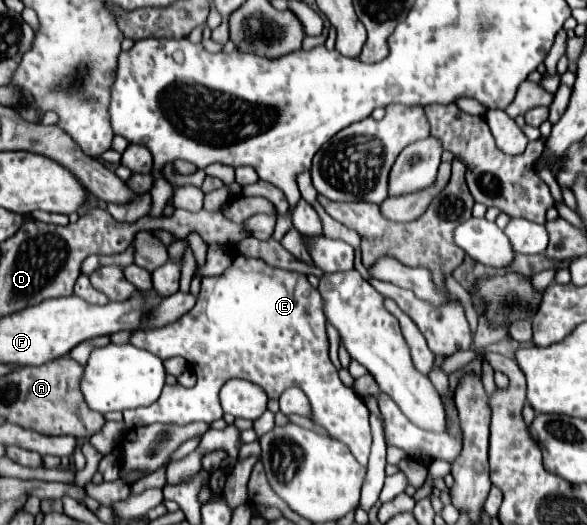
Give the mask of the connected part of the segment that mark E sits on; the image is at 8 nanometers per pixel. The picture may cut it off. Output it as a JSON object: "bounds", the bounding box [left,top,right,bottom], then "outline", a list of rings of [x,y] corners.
{"bounds":[124,254,372,466],"outline":[[[236,254],[234,264],[212,282],[212,278],[202,280],[202,290],[198,296],[196,306],[186,312],[176,322],[170,322],[166,326],[158,328],[146,328],[136,330],[130,336],[130,344],[152,350],[160,358],[172,358],[182,356],[192,364],[192,370],[198,376],[198,382],[194,388],[164,388],[160,398],[146,406],[146,408],[134,408],[124,412],[124,422],[128,428],[134,426],[146,426],[146,424],[176,424],[186,426],[190,422],[214,422],[222,418],[222,408],[218,402],[218,392],[224,382],[230,378],[244,378],[260,386],[270,398],[278,398],[284,388],[298,386],[304,390],[304,394],[310,400],[312,408],[312,422],[322,426],[332,438],[342,440],[350,452],[356,456],[356,460],[364,466],[368,466],[368,456],[372,448],[372,432],[368,422],[368,408],[362,402],[358,394],[354,394],[348,386],[342,384],[338,378],[338,370],[328,358],[328,336],[326,336],[326,318],[322,314],[322,296],[316,288],[312,288],[304,274],[298,272],[286,272],[280,268],[272,268],[262,260],[256,258],[244,258]]]}

